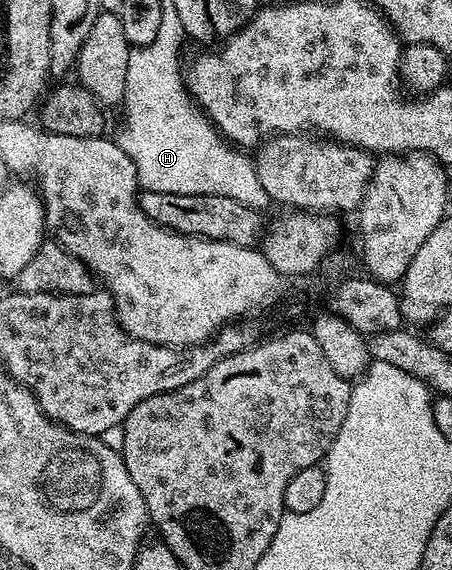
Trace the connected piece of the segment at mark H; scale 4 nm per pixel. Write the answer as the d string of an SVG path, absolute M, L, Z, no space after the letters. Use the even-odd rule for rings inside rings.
M177 16L168 17L157 30L156 38L145 47L131 47L128 62L124 110L124 129L118 143L136 166L139 189L164 194L220 194L220 198L232 198L259 210L271 203L270 196L260 186L258 170L253 159L231 146L205 112L194 103L186 91L184 60L182 64L182 40L184 33Z

